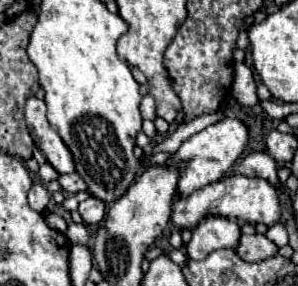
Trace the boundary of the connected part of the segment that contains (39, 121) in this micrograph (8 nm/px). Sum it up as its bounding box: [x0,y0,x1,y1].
[25,97,73,173]

